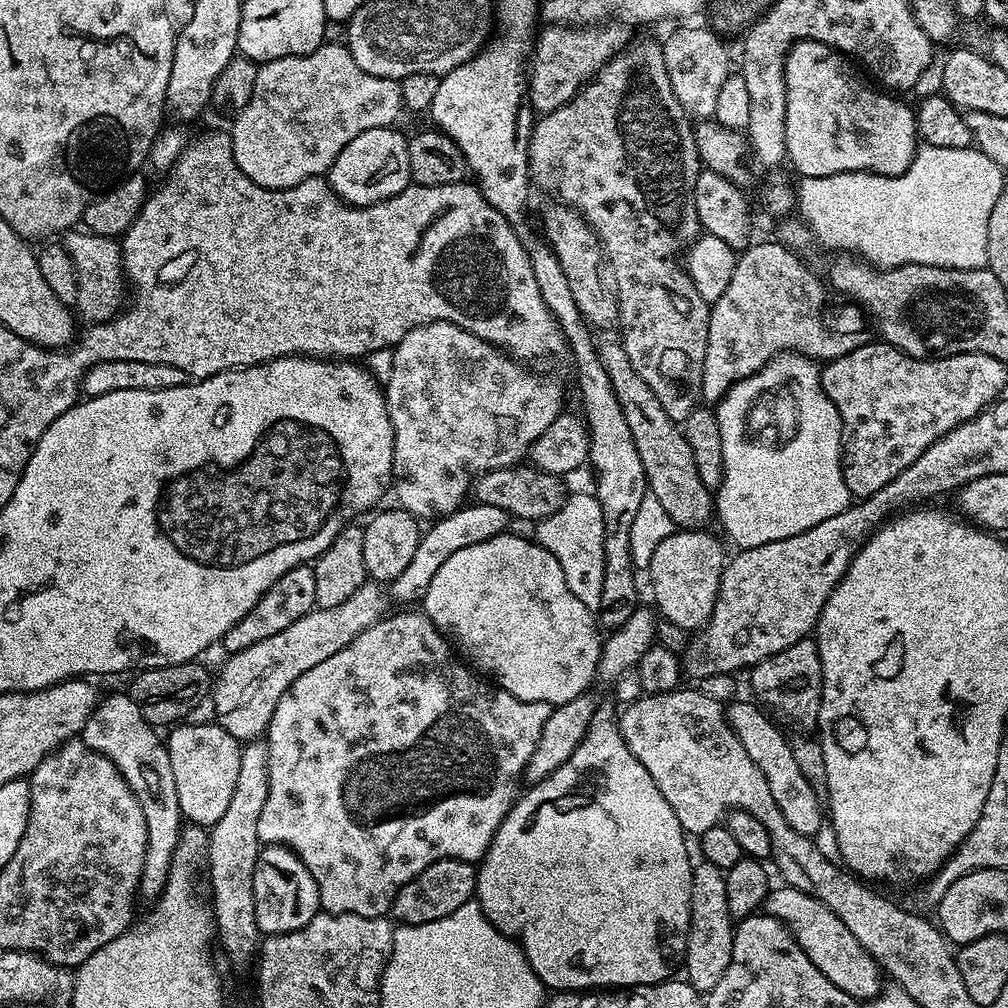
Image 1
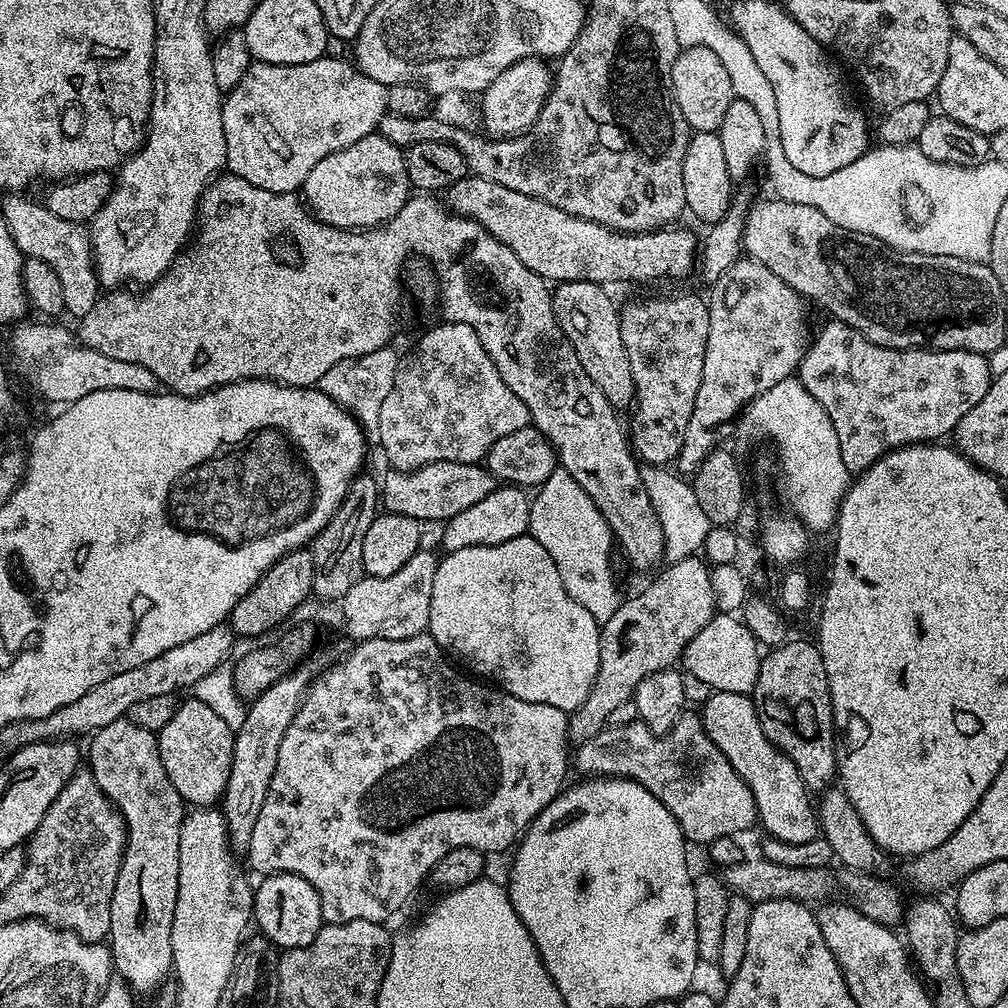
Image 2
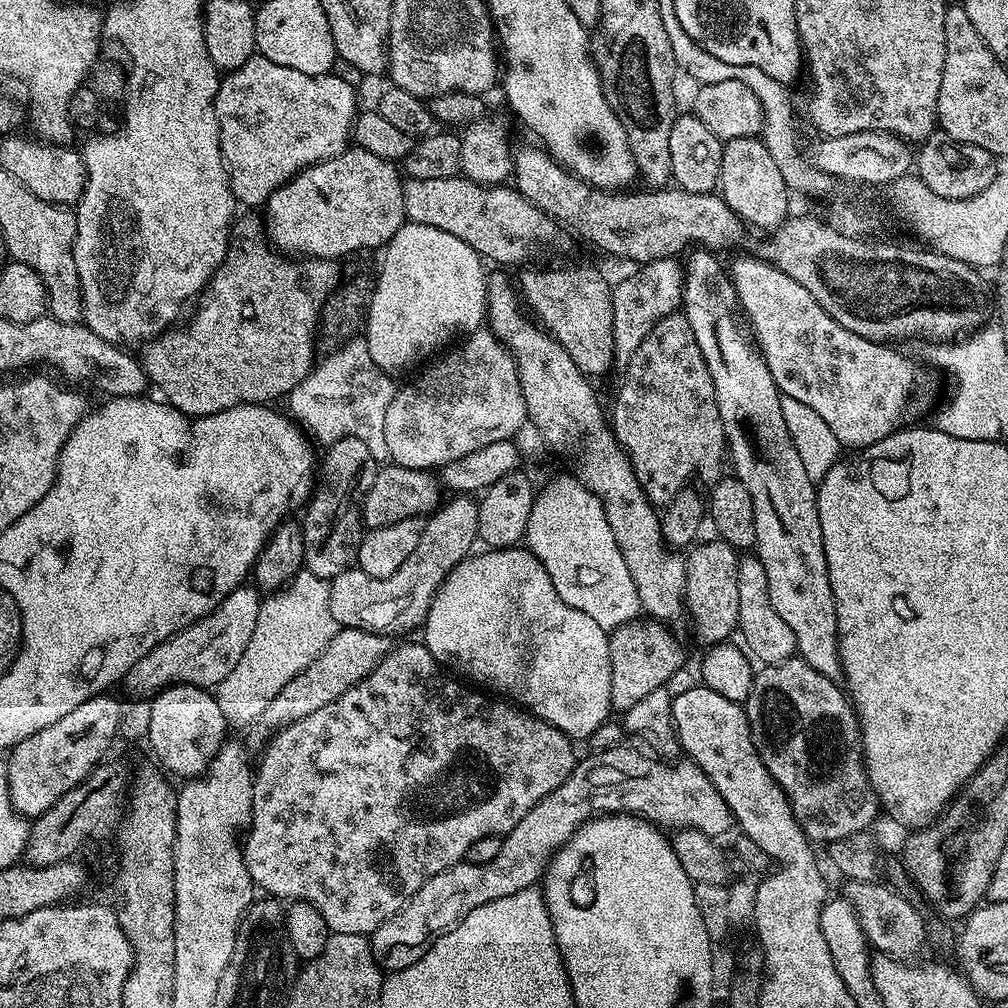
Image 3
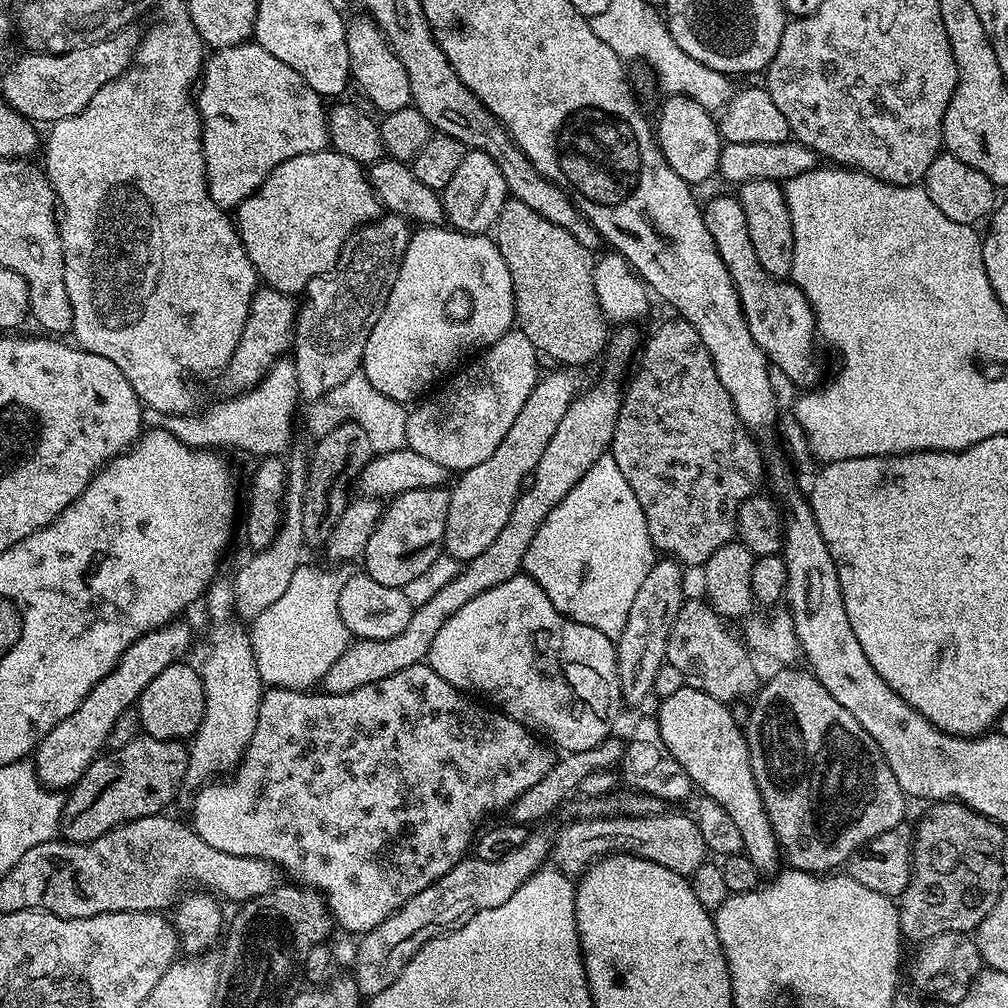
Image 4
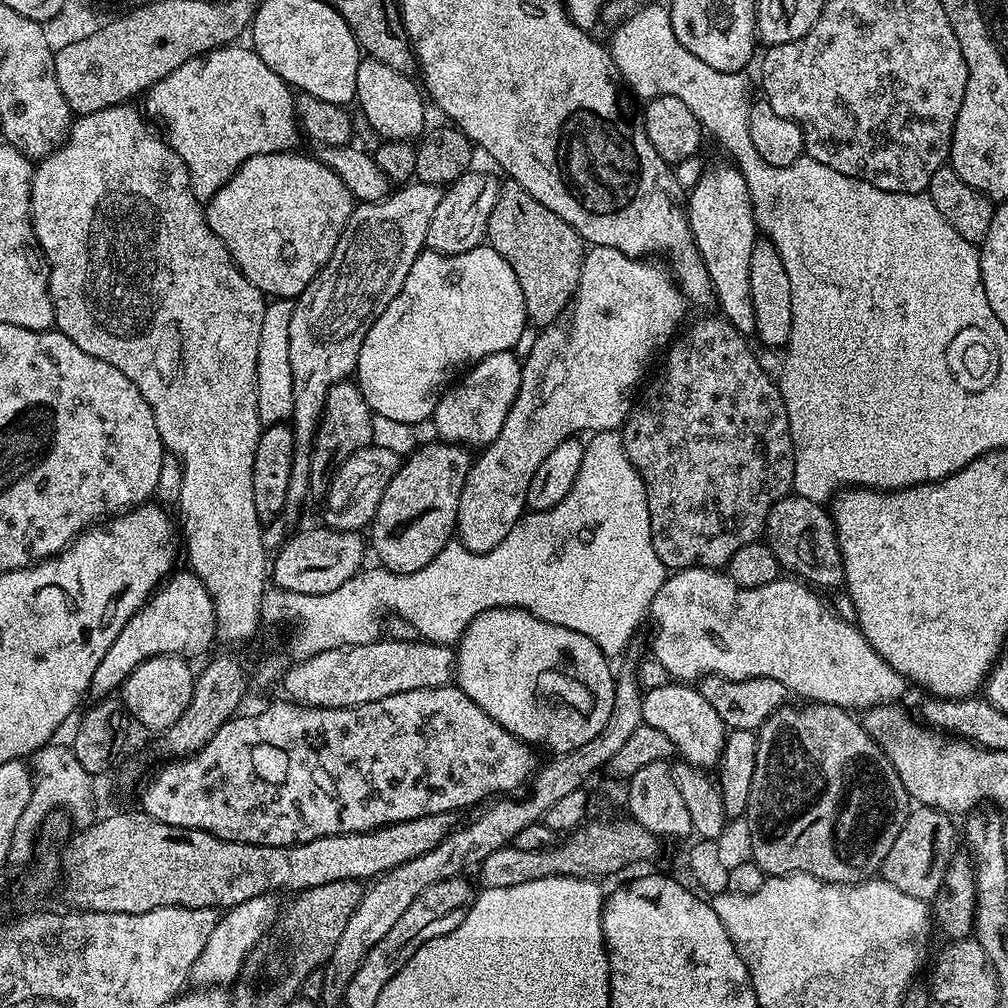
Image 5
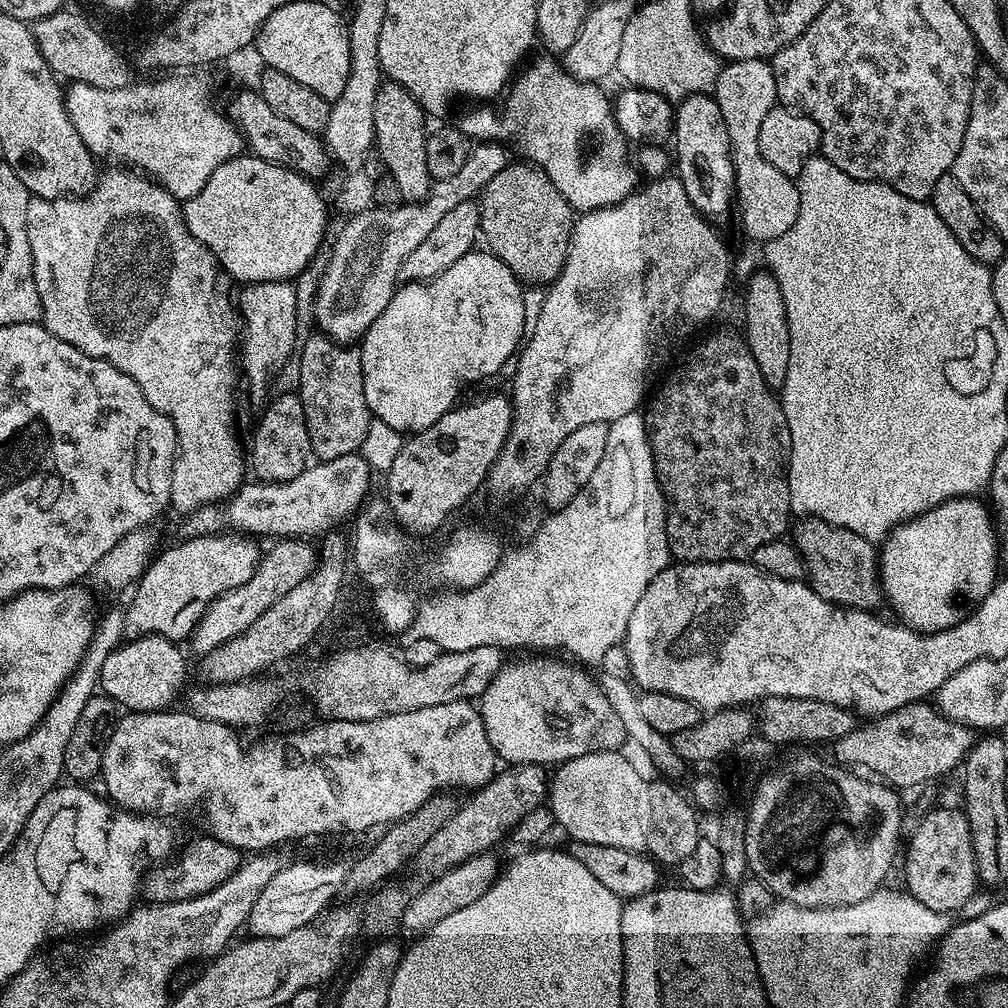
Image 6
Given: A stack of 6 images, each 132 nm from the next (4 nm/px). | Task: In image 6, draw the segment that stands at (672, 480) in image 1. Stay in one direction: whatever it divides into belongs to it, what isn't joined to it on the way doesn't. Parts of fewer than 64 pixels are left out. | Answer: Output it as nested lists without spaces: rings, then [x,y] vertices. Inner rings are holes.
[[[509,162],[480,193],[480,236],[485,240],[487,251],[498,257],[516,279],[528,286],[547,286],[558,278],[568,253],[568,243],[572,237],[574,209],[558,194],[556,187],[546,178],[543,170],[527,162]]]

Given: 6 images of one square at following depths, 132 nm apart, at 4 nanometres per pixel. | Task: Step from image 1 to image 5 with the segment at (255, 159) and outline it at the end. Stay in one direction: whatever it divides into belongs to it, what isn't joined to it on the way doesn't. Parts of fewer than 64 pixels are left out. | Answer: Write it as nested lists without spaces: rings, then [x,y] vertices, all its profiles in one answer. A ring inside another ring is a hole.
[[[229,46],[227,48],[215,48],[213,52],[207,52],[201,56],[190,58],[190,62],[182,62],[182,66],[178,66],[178,70],[174,70],[170,74],[166,74],[166,78],[162,78],[152,88],[149,88],[143,97],[143,107],[148,107],[147,115],[149,117],[157,116],[164,123],[163,131],[166,133],[168,144],[178,154],[178,158],[182,160],[186,166],[186,170],[190,176],[190,190],[194,194],[194,198],[201,202],[207,202],[214,198],[214,194],[220,189],[229,178],[237,172],[242,166],[242,162],[246,162],[250,158],[254,158],[258,154],[270,154],[271,152],[287,152],[297,147],[296,143],[302,140],[302,129],[296,118],[296,96],[293,89],[289,88],[288,83],[282,78],[278,78],[278,74],[274,74],[274,70],[270,70],[270,66],[266,66],[266,62],[262,62],[262,58],[258,58],[258,54],[251,47],[245,46]]]

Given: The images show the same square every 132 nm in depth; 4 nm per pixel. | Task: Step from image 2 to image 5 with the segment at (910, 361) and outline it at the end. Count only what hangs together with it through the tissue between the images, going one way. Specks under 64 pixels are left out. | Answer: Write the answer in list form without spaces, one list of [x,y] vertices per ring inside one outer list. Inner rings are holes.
[[[731,162],[720,164],[717,168],[705,167],[687,193],[686,211],[688,225],[692,231],[692,241],[704,259],[704,265],[712,283],[712,295],[715,303],[720,303],[719,315],[731,322],[740,332],[755,333],[754,302],[750,302],[750,250],[754,250],[754,242],[758,239],[758,225],[752,209],[750,190],[746,186],[746,178],[740,173],[739,168]]]

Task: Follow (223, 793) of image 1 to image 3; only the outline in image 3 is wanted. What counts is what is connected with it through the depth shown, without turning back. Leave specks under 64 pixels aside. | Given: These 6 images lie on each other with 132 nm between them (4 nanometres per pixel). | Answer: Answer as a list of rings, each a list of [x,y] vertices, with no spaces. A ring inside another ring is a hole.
[[[173,684],[171,688],[165,688],[151,697],[150,730],[146,744],[152,747],[153,754],[160,759],[159,767],[173,777],[203,776],[224,744],[229,730],[230,725],[222,714],[222,706],[218,706],[215,695],[209,689]]]

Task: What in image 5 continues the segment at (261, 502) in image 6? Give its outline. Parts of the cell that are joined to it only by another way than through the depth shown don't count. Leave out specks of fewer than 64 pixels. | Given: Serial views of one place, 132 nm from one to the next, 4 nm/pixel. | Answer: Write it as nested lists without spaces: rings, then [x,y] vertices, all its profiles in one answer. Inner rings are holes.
[[[369,446],[350,454],[350,458],[343,460],[327,481],[326,491],[323,493],[325,494],[323,523],[329,528],[336,528],[339,532],[360,532],[367,529],[372,519],[376,517],[378,502],[382,502],[382,494],[386,494],[386,486],[390,486],[390,478],[394,478],[401,463],[399,455],[375,446]]]

